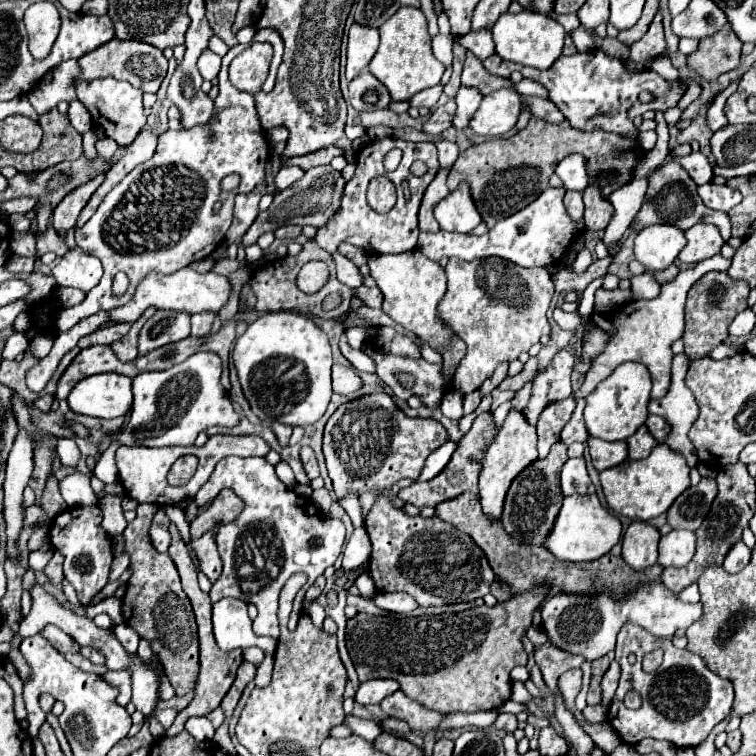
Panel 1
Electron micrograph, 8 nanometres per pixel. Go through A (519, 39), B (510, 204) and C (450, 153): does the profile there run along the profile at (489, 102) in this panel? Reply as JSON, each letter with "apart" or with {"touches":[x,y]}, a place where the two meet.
{"A":"apart","B":{"touches":[492,137]},"C":"apart"}

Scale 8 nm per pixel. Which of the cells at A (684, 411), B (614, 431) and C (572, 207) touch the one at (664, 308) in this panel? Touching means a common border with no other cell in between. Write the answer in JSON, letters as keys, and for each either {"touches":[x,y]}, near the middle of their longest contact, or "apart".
{"A":{"touches":[670,381]},"B":{"touches":[624,363]},"C":"apart"}

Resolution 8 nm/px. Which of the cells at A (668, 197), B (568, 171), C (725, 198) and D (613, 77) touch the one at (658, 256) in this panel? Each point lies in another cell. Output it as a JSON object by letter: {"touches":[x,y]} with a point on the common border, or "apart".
{"A":{"touches":[662,224]},"B":"apart","C":"apart","D":"apart"}

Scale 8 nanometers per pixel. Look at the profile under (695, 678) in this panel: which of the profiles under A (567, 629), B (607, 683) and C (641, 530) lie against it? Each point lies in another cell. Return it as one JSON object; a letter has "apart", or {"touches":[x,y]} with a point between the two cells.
{"A":{"touches":[643,629]},"B":{"touches":[617,684]},"C":"apart"}

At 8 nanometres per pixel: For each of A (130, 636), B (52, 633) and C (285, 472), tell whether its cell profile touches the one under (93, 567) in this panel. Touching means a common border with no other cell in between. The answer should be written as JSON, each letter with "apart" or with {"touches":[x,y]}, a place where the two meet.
{"A":"apart","B":"apart","C":"apart"}

